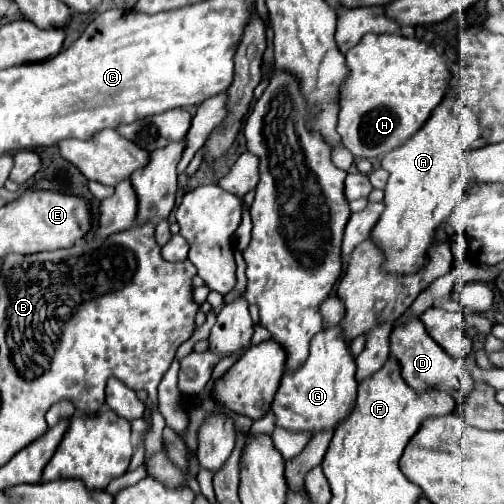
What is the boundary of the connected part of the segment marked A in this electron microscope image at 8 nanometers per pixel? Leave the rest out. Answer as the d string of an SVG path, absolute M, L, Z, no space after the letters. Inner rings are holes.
M464 66L460 67L458 84L446 94L422 130L382 158L382 168L390 172L390 178L384 190L386 210L372 228L372 238L384 248L384 254L388 254L384 262L386 270L400 274L418 270L424 264L424 254L434 238L434 230L448 218L456 200L464 196L470 180L466 158L472 150L472 142L480 138L480 98L480 86L476 86L476 80Z

